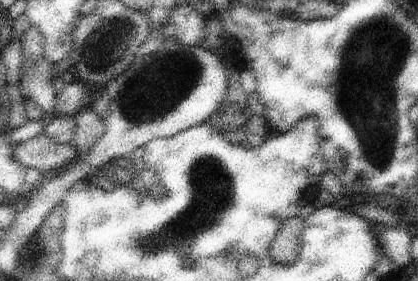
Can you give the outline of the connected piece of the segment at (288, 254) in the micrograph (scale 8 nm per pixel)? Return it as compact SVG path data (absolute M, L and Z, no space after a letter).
M298 216L289 218L279 230L277 237L270 247L270 254L273 260L283 265L293 265L298 260L304 221Z

